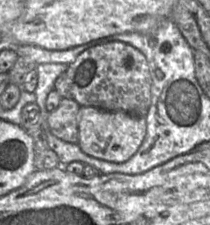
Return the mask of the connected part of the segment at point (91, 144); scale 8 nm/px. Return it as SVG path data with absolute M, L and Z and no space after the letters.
M81 106L78 112L78 145L89 156L123 163L130 159L141 146L147 132L144 116L122 111L107 111L92 106Z

